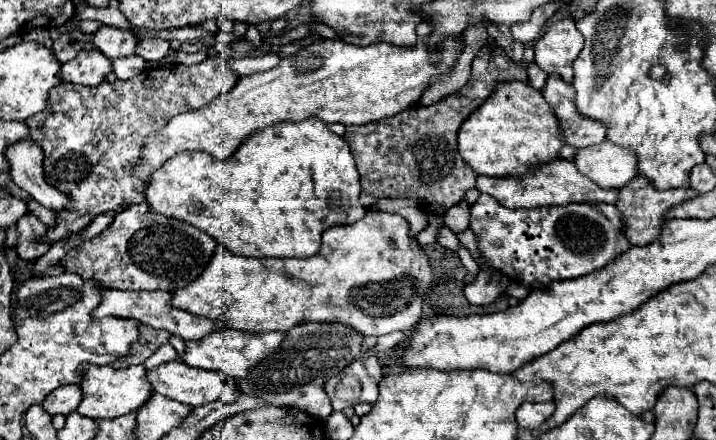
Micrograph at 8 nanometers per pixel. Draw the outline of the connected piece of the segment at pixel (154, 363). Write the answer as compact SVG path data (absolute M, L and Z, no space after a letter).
M166 343L162 345L154 354L152 354L145 362L144 365L146 369L153 369L154 367L158 367L162 363L167 363L178 358L178 354L176 350L170 345L170 343Z

